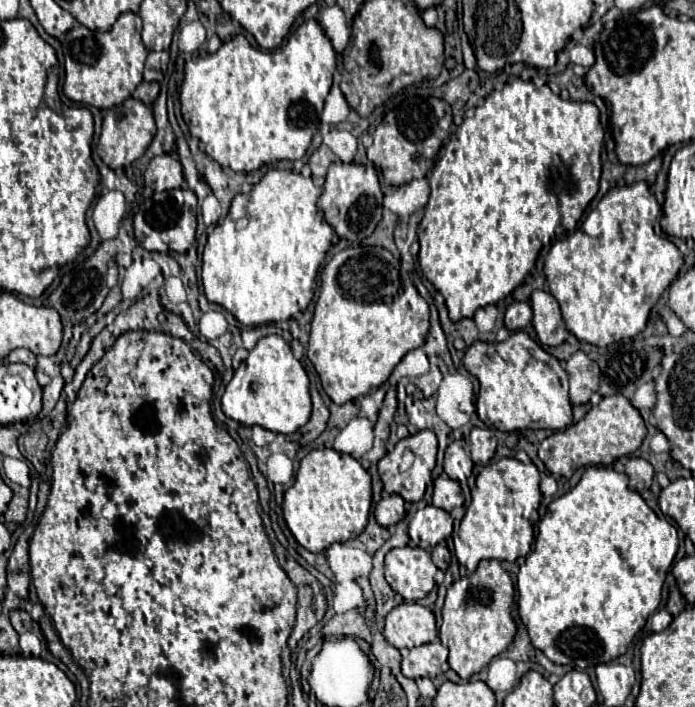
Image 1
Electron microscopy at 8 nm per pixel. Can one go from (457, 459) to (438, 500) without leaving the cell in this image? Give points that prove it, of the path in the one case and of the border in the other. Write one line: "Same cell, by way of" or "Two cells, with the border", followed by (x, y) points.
Two cells, with the border (444, 473), (446, 473), (447, 476), (449, 476), (449, 478), (452, 478), (453, 480), (459, 482), (463, 497), (465, 499), (463, 506)

